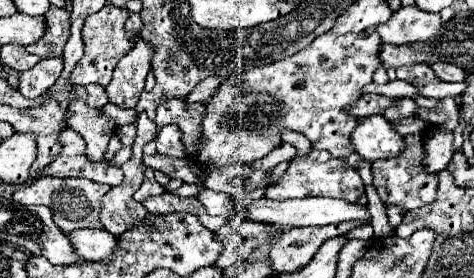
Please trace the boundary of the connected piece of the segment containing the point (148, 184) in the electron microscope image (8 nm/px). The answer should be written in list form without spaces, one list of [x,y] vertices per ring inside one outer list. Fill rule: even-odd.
[[[147,168],[145,170],[145,180],[143,180],[143,184],[139,186],[139,190],[135,192],[135,200],[137,202],[143,202],[145,198],[149,198],[149,196],[157,196],[157,194],[163,194],[165,192],[165,188],[155,180],[155,176],[153,176],[153,170],[151,168]]]

